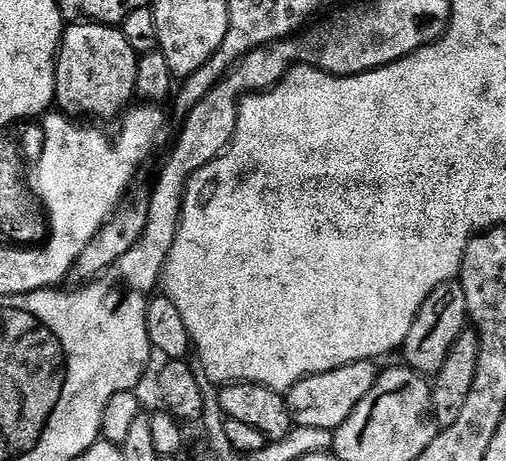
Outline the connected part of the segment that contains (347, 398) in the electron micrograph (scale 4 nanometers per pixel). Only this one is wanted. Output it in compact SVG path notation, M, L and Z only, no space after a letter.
M375 362L348 363L344 367L336 367L333 371L323 371L317 375L308 375L302 381L298 381L286 393L288 400L288 412L293 424L306 429L326 429L336 432L358 409L358 401L374 389L374 381L378 374L378 367Z

